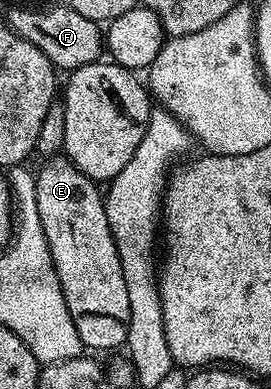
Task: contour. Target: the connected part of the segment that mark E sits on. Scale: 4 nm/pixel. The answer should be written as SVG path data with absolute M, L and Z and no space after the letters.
M64 154L43 159L41 163L42 169L37 169L34 177L36 210L40 212L44 238L48 238L50 260L62 287L64 302L68 302L68 314L72 314L72 322L76 322L76 334L80 334L83 349L95 353L106 352L109 348L121 349L129 338L129 294L124 284L120 254L117 253L116 242L109 230L103 189L84 175Z

